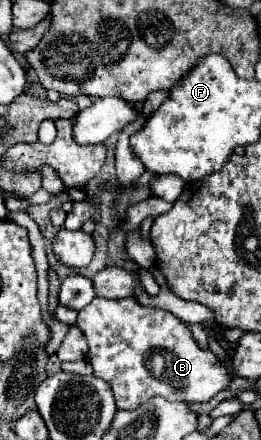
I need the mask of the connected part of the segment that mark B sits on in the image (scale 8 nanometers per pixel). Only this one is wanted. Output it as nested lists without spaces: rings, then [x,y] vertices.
[[[95,298],[85,310],[79,312],[77,326],[83,330],[89,342],[89,362],[93,366],[93,374],[105,382],[109,382],[117,408],[135,410],[141,402],[147,402],[153,396],[163,396],[173,402],[209,402],[221,390],[227,390],[233,378],[237,376],[233,370],[233,356],[229,352],[229,366],[213,352],[203,350],[195,344],[193,336],[185,330],[185,326],[171,314],[159,308],[149,308],[137,304],[135,298]]]

